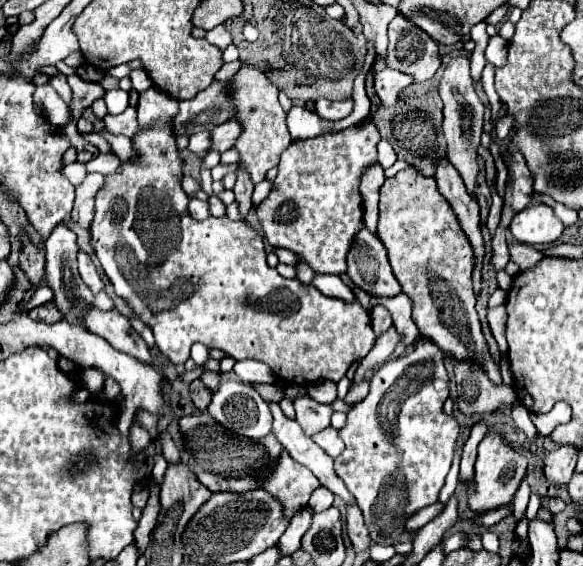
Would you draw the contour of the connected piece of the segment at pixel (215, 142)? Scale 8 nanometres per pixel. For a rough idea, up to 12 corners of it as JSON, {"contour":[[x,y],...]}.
{"contour":[[229,119],[211,131],[209,151],[223,153],[239,137],[239,123]]}

